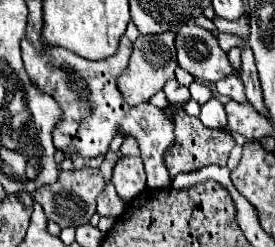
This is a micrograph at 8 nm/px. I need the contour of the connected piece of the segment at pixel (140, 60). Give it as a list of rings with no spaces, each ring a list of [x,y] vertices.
[[[164,32],[164,34],[156,34],[156,36],[140,36],[134,42],[130,64],[122,72],[122,76],[118,78],[118,88],[120,88],[120,92],[122,92],[122,96],[126,98],[128,104],[136,106],[144,100],[150,100],[158,90],[162,90],[166,80],[174,78],[174,70],[178,66],[176,64],[174,38],[176,38],[174,32]]]

